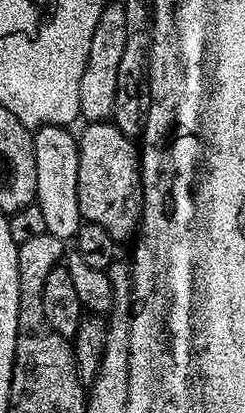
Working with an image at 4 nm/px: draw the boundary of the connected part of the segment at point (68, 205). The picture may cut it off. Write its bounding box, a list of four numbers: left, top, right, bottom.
[32,124,83,242]

